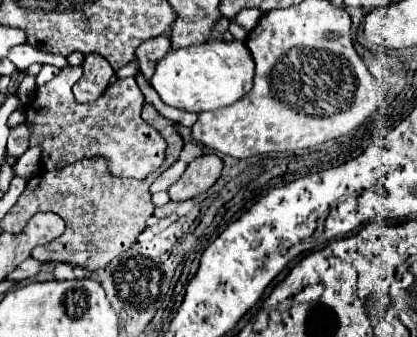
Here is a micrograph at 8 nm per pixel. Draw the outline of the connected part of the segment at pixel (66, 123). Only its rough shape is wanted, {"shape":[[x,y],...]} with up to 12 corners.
{"shape":[[81,66],[35,90],[27,108],[43,170],[105,156],[143,180],[167,144],[121,78],[75,102]]}

